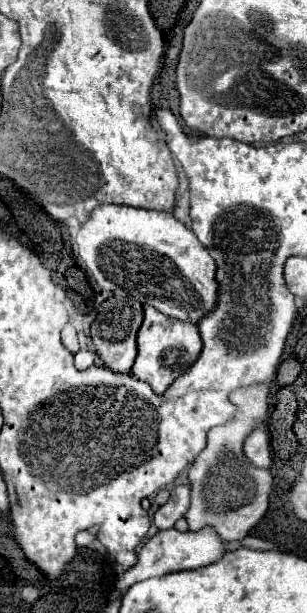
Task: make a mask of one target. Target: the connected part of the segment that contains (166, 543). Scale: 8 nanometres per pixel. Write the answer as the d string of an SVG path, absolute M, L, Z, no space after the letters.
M176 529L160 531L160 533L156 533L152 539L148 539L144 543L144 547L138 553L138 563L132 569L128 569L126 573L118 575L116 589L126 593L138 581L144 581L148 577L162 577L162 575L176 573L176 571L198 569L198 567L204 567L204 565L210 565L210 563L218 561L224 553L226 553L226 543L218 541L218 535L214 531L210 531L210 529L202 529L198 533L194 533L194 531L180 533Z

